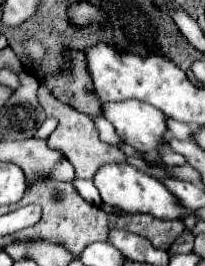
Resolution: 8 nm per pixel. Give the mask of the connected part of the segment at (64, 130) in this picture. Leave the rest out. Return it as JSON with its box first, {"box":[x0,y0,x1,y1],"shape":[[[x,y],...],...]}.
{"box":[38,90,168,180],"shape":[[[50,90],[38,91],[38,101],[46,108],[46,112],[48,112],[50,116],[58,118],[58,122],[60,122],[60,130],[54,130],[54,132],[50,134],[48,146],[54,148],[54,150],[62,150],[62,152],[64,152],[64,156],[66,156],[66,158],[74,164],[74,168],[76,168],[76,178],[92,178],[92,176],[96,174],[96,170],[98,170],[102,164],[106,164],[106,162],[128,162],[128,164],[134,164],[134,166],[138,166],[140,170],[144,170],[146,174],[150,174],[150,176],[154,176],[154,178],[158,178],[158,180],[162,180],[162,178],[168,176],[162,168],[158,168],[158,166],[156,166],[156,168],[148,168],[142,160],[138,160],[138,158],[126,158],[116,146],[110,146],[110,144],[102,142],[102,140],[98,138],[98,132],[96,132],[92,120],[90,120],[86,114],[74,110],[72,106],[62,104]]]}

